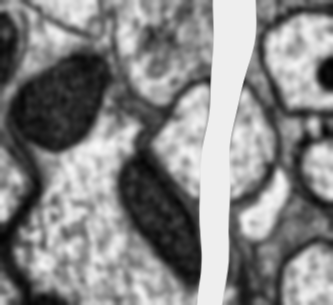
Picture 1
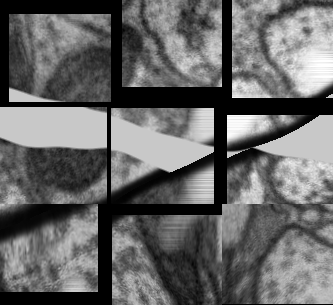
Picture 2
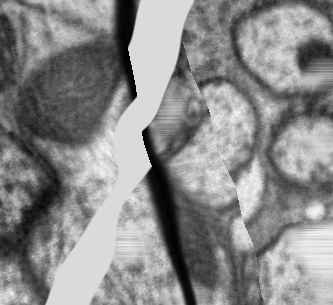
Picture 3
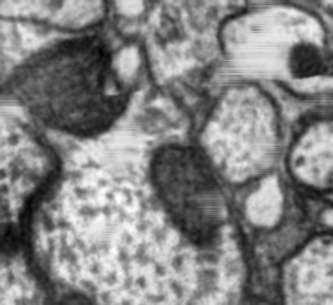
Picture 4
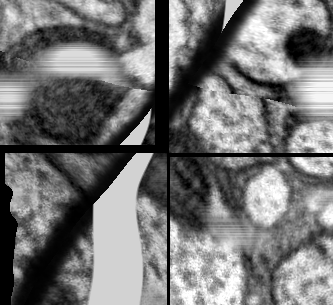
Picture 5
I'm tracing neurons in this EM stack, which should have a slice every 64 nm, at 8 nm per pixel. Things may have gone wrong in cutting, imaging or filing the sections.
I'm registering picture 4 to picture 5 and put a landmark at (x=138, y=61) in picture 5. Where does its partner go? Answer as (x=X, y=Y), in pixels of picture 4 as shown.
(x=129, y=55)

